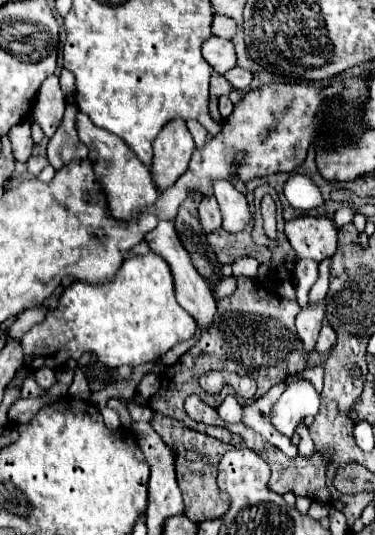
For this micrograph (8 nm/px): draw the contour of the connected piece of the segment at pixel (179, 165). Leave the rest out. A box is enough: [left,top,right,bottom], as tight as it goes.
[153,121,195,187]

